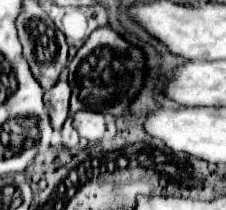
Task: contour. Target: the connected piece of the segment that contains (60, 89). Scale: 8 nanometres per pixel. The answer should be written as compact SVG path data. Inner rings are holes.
M59 81L53 89L49 89L45 93L45 105L47 105L47 111L49 111L49 117L51 117L51 127L55 131L61 131L65 119L67 119L67 113L69 113L69 97L71 97L71 89L69 89L69 83L67 81Z

